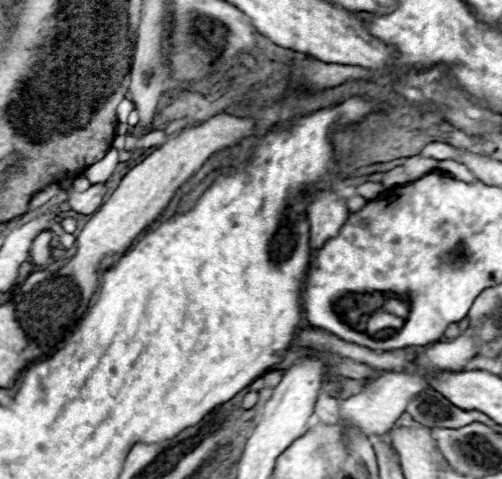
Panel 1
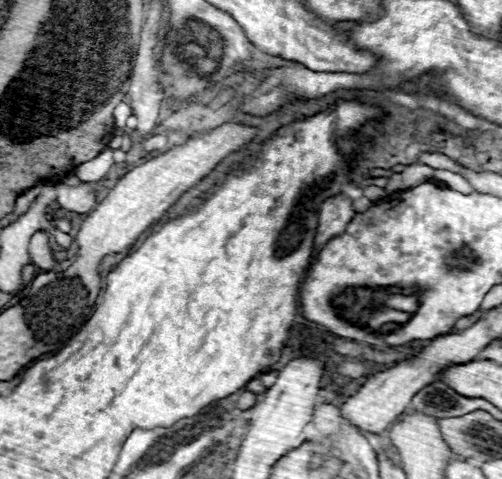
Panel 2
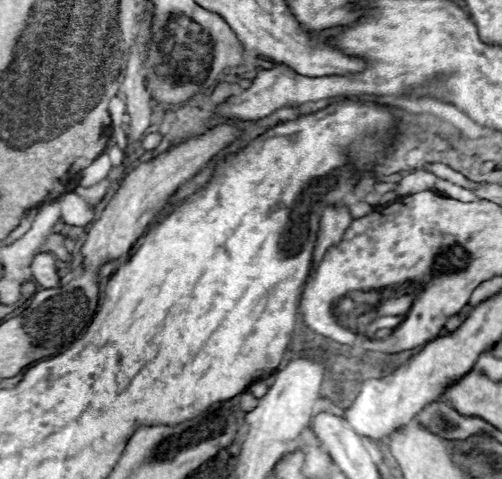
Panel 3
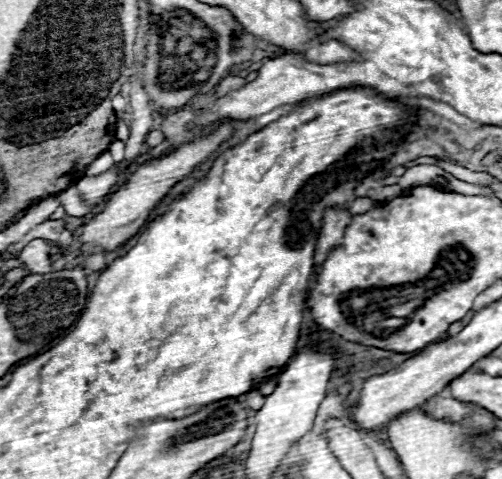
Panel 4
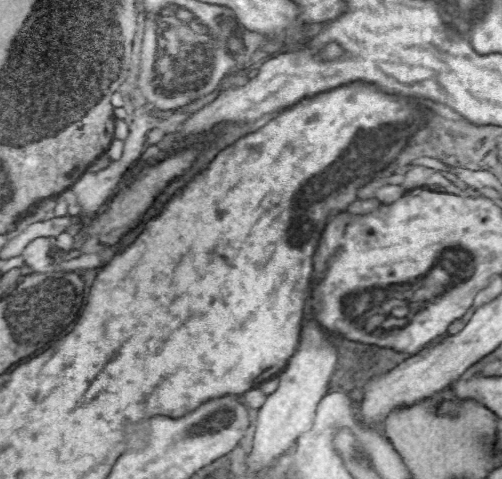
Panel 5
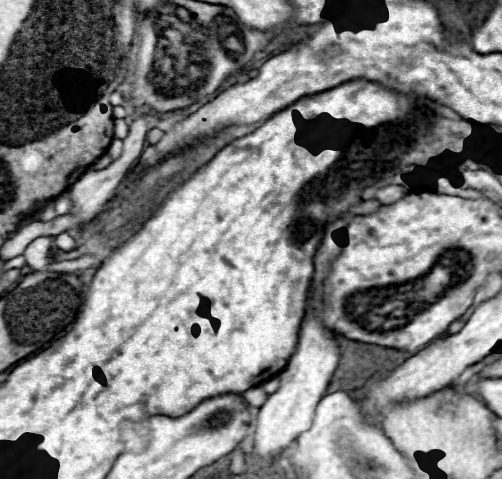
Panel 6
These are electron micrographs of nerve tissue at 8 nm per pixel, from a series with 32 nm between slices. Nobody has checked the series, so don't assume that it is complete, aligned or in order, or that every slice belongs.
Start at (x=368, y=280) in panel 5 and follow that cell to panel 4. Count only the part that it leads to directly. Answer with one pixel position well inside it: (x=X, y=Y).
(x=396, y=244)

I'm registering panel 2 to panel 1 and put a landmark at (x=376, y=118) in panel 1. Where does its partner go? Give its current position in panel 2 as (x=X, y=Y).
(x=372, y=125)

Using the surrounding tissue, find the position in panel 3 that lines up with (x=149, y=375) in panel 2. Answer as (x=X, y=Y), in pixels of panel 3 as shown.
(x=153, y=376)

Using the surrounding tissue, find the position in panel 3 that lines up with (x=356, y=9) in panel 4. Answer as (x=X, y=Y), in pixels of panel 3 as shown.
(x=350, y=18)

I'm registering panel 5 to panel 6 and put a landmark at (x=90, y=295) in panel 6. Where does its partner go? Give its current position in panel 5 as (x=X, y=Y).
(x=90, y=295)

